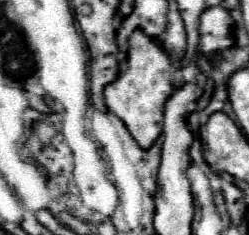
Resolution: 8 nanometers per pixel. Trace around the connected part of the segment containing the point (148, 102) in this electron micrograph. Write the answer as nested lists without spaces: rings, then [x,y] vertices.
[[[135,31],[129,39],[126,65],[127,69],[113,83],[105,85],[105,103],[109,111],[113,111],[125,123],[139,147],[149,149],[163,131],[165,103],[173,95],[171,57],[157,43],[153,43],[151,37],[143,35],[143,31]]]

